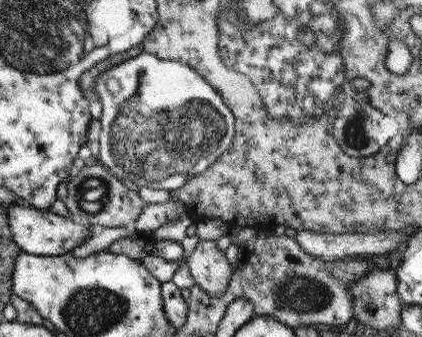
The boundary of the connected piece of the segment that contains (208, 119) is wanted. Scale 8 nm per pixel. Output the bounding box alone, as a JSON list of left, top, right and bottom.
[93,54,234,191]

